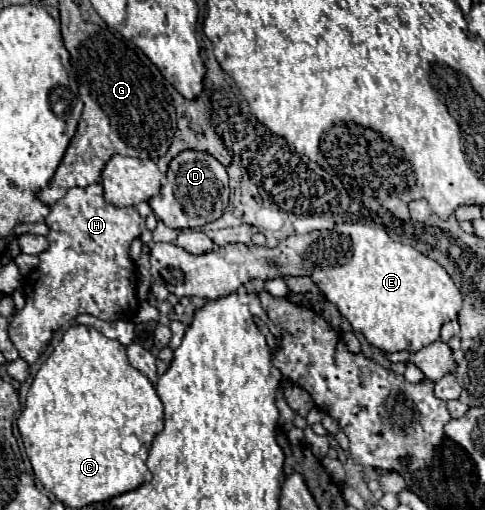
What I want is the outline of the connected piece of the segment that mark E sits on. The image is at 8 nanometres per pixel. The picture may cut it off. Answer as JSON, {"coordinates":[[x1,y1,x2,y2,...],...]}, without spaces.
{"coordinates":[[342,223,342,231,312,231,306,235,296,235,284,239,278,247,246,247,232,243,220,249,214,249,204,255,192,255,174,243,156,243,150,251,152,277,176,297,204,297,218,299,236,292,241,285,253,279,274,279,286,275,310,275,318,289,326,295,330,303,338,307,342,317,350,321,354,331,360,331,370,345,394,353,394,351,418,351,440,337,440,327,446,321,452,321,462,307,462,293,446,273,446,269,422,255,410,245,396,243,388,237,384,229,376,229,364,223]]}

